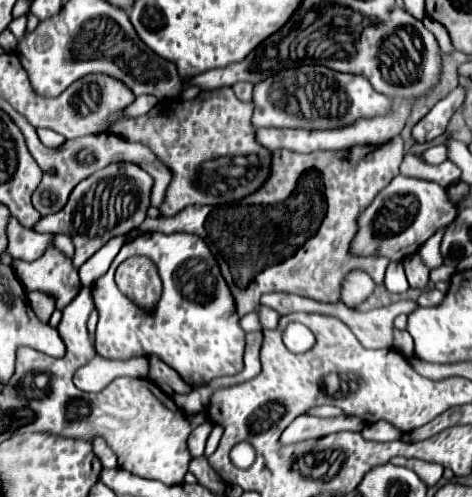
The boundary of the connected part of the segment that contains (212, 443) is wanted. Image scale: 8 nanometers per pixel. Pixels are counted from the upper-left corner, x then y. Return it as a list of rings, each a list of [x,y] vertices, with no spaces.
[[[215,425],[207,439],[204,456],[208,458],[215,452],[218,447],[219,441],[223,434],[223,428],[220,425]]]

